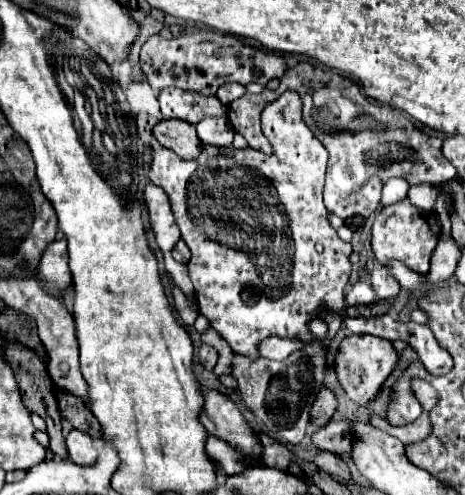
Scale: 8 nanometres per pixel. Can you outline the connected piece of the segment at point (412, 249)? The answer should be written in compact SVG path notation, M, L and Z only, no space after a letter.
M408 199L382 207L372 225L374 257L382 265L386 265L388 261L400 261L412 271L428 273L430 255L436 249L436 243L440 239L440 225L436 219L438 219L436 211L420 211Z

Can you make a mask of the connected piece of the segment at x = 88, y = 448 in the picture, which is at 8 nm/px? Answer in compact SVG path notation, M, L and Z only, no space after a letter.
M72 429L66 435L66 447L68 447L68 455L74 463L80 463L80 465L94 465L96 463L98 453L92 445L90 435L86 435L78 429Z

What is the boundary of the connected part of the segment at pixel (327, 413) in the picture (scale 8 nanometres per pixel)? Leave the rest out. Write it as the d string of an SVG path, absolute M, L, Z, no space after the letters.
M322 387L314 405L312 405L312 413L310 413L310 423L314 423L316 427L324 427L330 417L336 411L336 397L328 387Z

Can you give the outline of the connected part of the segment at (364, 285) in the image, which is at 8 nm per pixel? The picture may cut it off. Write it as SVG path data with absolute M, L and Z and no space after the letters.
M358 281L346 295L348 305L368 305L368 303L374 303L376 299L378 297L368 281Z

